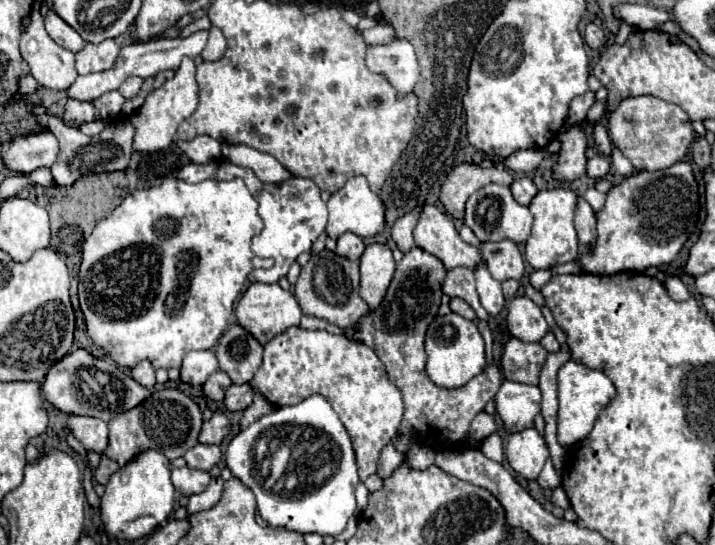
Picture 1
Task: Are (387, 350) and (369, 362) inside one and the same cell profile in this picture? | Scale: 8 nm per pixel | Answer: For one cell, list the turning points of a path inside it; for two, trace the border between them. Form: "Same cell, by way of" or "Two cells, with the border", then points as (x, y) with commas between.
Two cells, with the border (350, 336), (351, 339), (363, 342), (376, 352), (378, 358), (385, 364), (389, 379), (400, 389), (405, 410), (401, 426), (399, 427), (399, 433)

